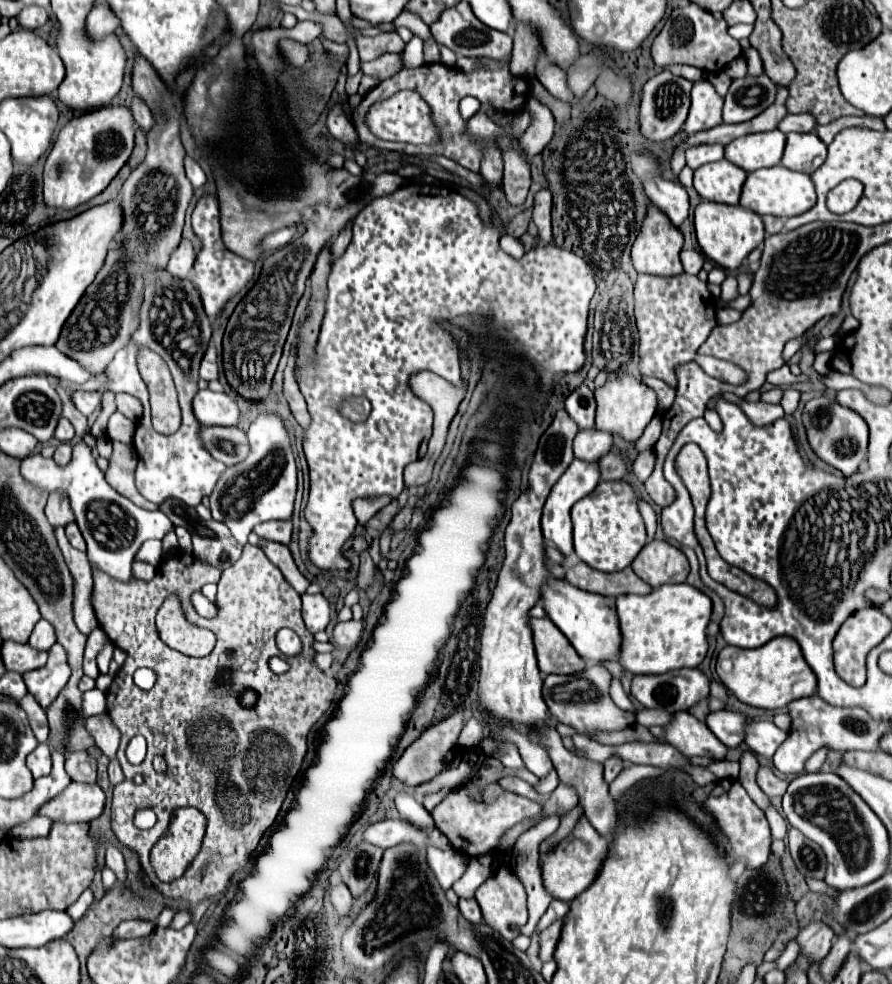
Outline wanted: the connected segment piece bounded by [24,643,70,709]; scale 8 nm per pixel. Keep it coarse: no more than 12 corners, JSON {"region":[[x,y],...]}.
{"region":[[62,645],[48,663],[24,673],[24,683],[46,709],[64,689],[70,667]]}

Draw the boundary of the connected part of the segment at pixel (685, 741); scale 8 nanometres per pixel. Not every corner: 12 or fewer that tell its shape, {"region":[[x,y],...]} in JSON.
{"region":[[688,711],[674,713],[666,741],[686,757],[720,761],[728,747]]}

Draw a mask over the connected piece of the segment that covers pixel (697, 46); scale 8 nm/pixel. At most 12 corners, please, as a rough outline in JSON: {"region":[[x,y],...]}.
{"region":[[696,3],[652,43],[656,65],[722,71],[742,47]]}

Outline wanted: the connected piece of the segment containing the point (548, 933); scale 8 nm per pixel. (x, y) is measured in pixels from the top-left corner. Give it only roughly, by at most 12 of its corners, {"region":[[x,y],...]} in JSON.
{"region":[[564,919],[540,935],[540,959],[552,959]]}

